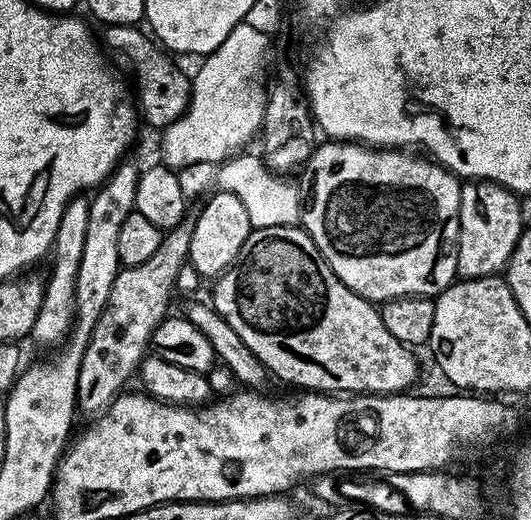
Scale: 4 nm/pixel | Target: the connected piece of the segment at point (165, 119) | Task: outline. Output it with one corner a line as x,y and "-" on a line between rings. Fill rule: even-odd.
139,25
135,26
104,26
104,42
102,38
102,46
105,51
113,50
116,54
121,54
124,58
129,58
132,61
132,70
136,73
136,98
138,103
139,113
152,126
165,128
174,124
176,120
181,118
187,111
188,102
191,100
192,84
189,75
184,75
174,63
173,59
143,29
140,31

